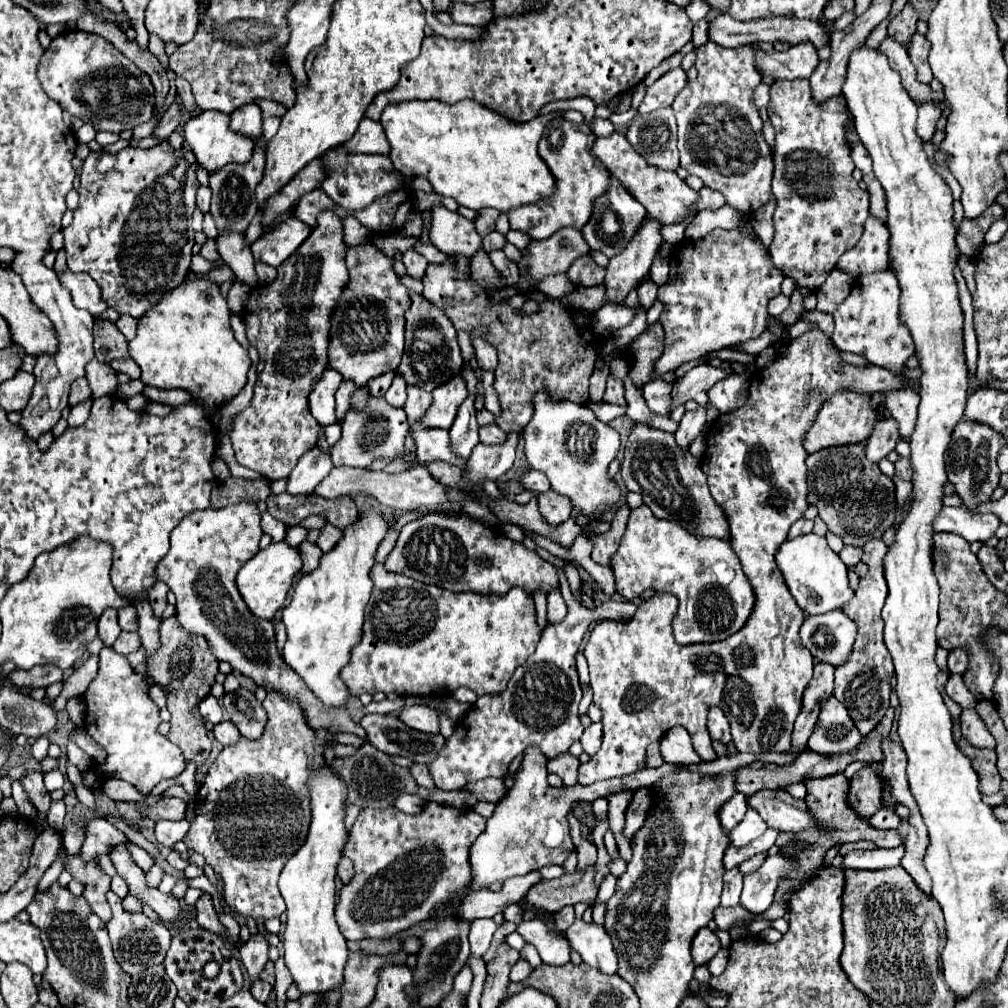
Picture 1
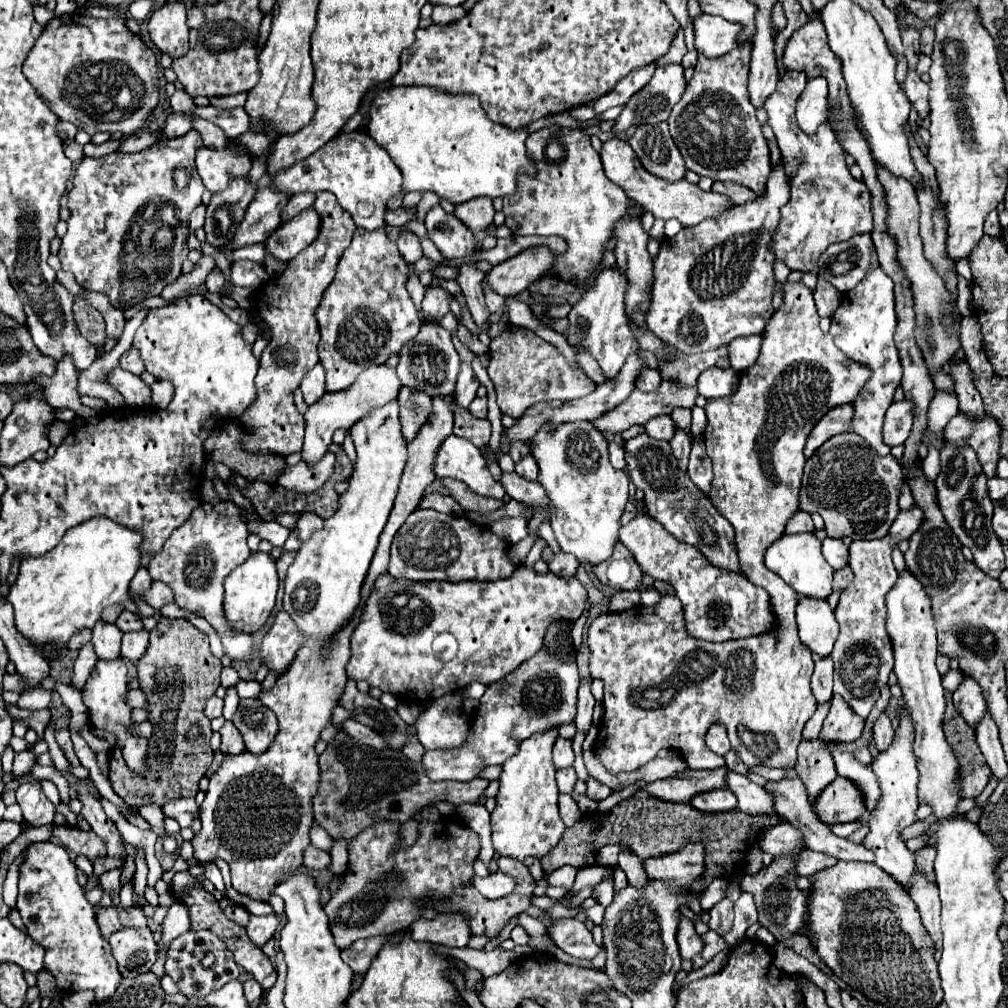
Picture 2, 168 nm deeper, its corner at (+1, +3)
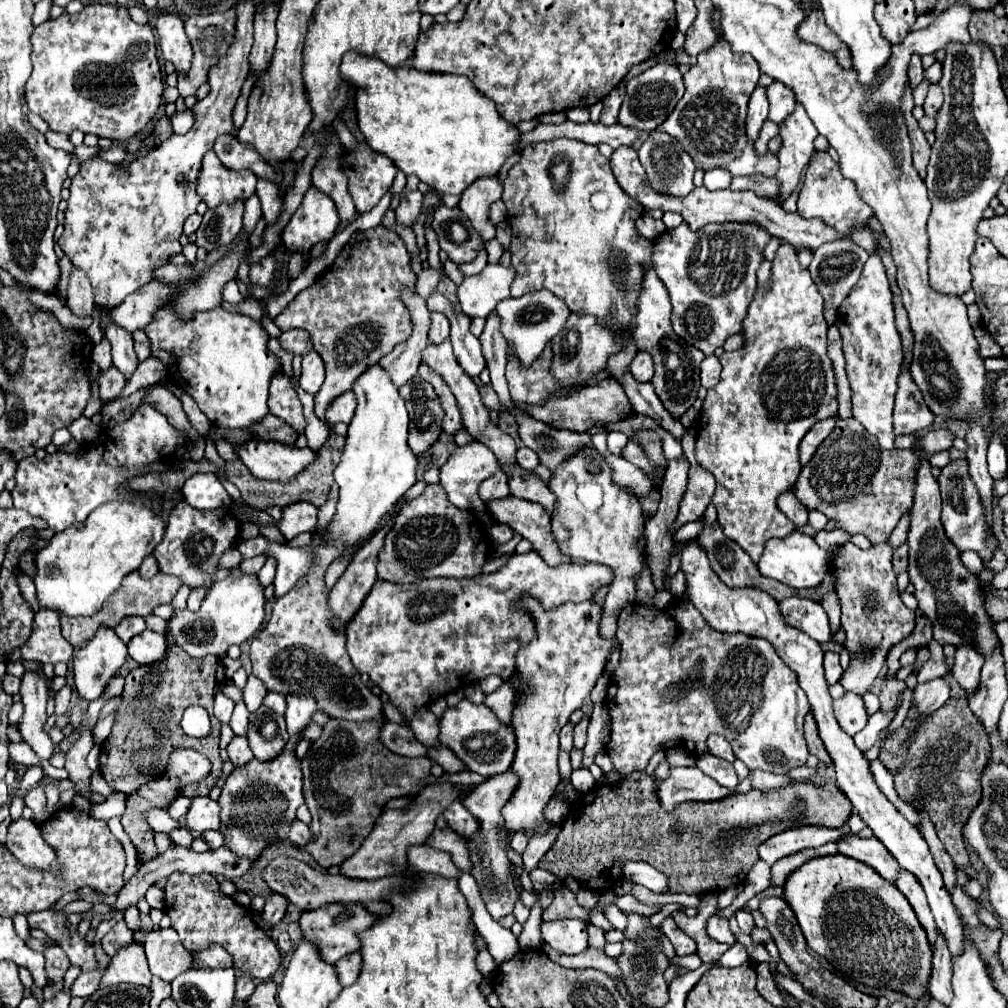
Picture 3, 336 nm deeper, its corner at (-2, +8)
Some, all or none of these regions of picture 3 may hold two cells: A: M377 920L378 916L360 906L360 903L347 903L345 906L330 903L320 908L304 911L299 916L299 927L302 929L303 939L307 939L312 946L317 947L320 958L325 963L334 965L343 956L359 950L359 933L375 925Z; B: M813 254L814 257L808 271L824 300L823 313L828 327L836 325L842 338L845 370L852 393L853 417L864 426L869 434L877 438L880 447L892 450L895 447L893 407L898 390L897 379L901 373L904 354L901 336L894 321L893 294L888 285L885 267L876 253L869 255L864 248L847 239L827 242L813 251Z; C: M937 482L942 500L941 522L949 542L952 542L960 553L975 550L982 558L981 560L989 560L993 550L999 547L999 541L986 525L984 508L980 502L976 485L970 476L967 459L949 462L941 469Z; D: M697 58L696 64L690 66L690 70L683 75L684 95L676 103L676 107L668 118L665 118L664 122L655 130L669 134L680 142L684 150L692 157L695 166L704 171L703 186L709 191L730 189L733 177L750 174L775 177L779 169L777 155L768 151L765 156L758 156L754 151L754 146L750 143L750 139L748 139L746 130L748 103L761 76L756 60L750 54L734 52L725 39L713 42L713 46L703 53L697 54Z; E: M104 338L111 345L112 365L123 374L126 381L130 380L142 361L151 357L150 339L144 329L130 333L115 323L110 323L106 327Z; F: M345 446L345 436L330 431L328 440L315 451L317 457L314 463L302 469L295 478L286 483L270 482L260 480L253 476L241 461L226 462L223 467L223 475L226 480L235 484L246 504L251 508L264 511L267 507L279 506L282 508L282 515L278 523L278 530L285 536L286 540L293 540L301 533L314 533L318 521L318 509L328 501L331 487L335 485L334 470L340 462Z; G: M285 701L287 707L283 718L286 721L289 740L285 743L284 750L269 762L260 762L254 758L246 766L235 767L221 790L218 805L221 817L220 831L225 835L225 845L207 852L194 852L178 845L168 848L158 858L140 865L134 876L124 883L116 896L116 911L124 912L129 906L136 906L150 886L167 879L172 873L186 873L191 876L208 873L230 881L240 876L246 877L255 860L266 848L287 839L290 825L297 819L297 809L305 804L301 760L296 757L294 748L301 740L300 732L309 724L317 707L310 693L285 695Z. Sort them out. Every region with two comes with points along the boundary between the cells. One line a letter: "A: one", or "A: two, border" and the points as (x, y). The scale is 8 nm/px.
A: one
B: two, border (869, 255), (861, 268), (859, 278), (837, 310), (835, 324)
C: one
D: two, border (704, 172), (719, 166), (726, 168), (733, 176)
E: two, border (132, 333), (133, 350), (140, 363)
F: two, border (282, 508), (296, 501), (308, 501), (318, 508)
G: two, border (224, 845), (238, 856), (248, 856), (254, 860)

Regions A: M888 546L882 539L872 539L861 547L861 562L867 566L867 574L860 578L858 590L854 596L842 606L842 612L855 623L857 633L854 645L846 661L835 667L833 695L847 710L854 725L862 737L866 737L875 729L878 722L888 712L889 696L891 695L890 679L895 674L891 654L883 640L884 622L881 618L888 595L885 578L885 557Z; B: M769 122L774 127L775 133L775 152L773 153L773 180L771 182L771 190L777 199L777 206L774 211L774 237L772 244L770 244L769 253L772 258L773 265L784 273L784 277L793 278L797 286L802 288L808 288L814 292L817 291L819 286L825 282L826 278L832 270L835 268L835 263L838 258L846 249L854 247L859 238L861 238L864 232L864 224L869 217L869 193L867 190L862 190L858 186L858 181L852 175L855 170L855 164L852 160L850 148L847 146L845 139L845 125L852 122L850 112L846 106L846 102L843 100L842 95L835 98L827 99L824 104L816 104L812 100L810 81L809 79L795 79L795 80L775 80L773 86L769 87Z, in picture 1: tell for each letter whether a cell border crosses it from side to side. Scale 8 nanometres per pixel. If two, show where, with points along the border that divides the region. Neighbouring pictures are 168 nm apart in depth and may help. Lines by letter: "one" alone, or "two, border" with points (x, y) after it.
A: one
B: one

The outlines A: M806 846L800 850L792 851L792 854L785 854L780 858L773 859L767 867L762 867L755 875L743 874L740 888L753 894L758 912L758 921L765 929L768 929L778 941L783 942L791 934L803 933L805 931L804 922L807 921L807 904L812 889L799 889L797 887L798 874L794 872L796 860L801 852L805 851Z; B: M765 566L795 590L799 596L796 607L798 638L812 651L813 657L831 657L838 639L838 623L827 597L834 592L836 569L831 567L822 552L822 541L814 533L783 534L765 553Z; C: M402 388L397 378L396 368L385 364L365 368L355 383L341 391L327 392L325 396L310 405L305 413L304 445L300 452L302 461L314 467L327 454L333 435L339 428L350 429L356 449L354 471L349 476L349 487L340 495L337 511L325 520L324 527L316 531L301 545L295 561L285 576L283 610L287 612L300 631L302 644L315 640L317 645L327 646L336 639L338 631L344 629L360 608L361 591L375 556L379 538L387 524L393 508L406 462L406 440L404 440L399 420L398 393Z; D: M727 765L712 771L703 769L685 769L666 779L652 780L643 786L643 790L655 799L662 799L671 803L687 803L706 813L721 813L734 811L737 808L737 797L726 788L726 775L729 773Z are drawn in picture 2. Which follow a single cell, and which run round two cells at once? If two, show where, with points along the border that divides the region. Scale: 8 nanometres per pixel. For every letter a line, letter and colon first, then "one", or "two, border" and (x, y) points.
A: one
B: two, border (799, 597), (804, 595), (826, 600)
C: two, border (397, 398), (389, 400), (382, 406), (371, 410), (349, 428)
D: two, border (725, 788), (714, 788), (699, 792), (689, 800), (690, 803)

